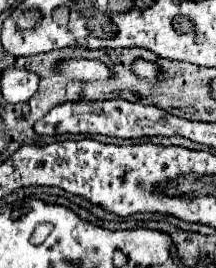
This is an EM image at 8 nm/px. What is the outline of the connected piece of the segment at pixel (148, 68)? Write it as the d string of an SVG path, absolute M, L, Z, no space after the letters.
M137 59L137 61L133 63L133 71L135 71L135 75L145 77L145 79L155 79L155 75L157 75L155 65L149 63L149 61L145 61L145 59Z

